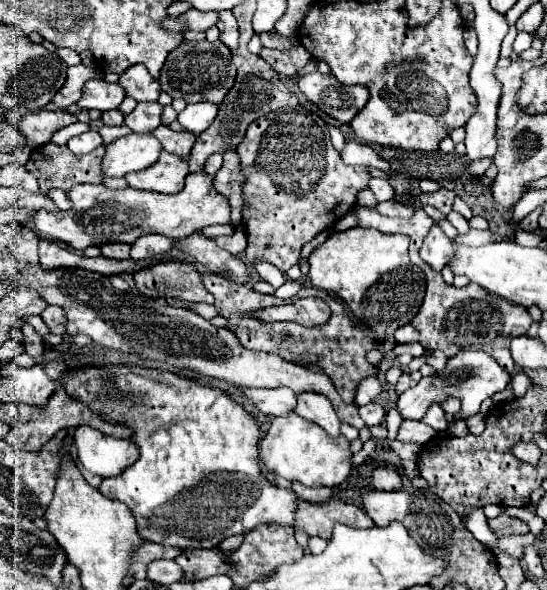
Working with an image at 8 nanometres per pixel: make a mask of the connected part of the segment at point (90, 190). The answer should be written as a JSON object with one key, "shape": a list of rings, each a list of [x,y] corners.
{"shape":[[[191,172],[185,180],[185,188],[173,196],[137,188],[111,190],[103,184],[77,184],[67,192],[67,196],[71,198],[73,204],[71,210],[67,212],[39,210],[33,222],[41,238],[65,242],[73,250],[85,250],[87,246],[101,246],[105,242],[133,244],[137,238],[145,234],[163,234],[167,238],[177,240],[193,232],[199,232],[205,226],[231,222],[229,200],[215,190],[213,176],[205,172],[197,174]]]}

